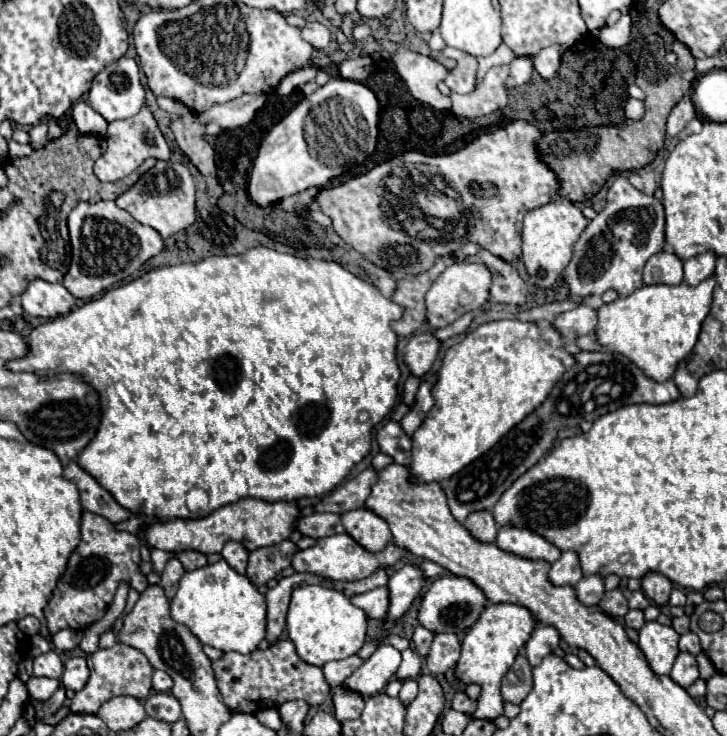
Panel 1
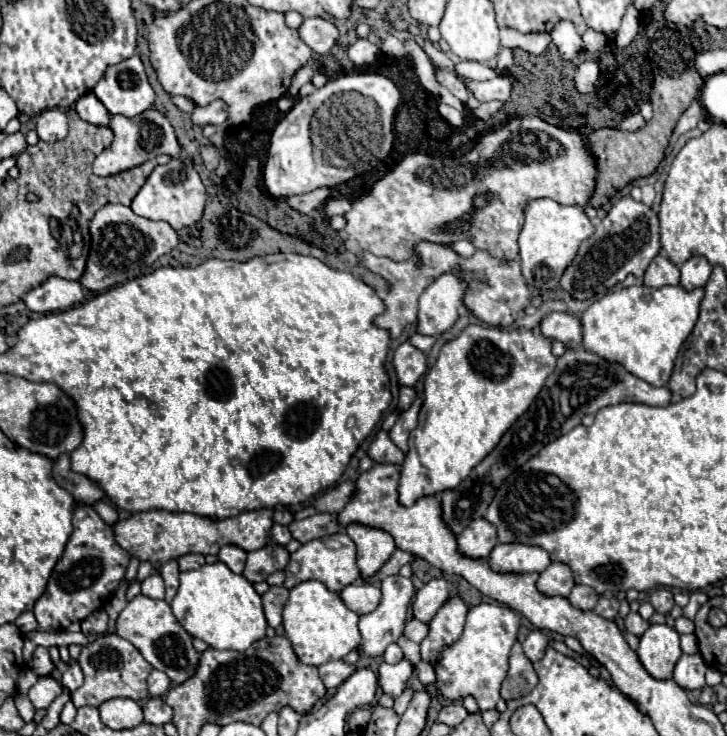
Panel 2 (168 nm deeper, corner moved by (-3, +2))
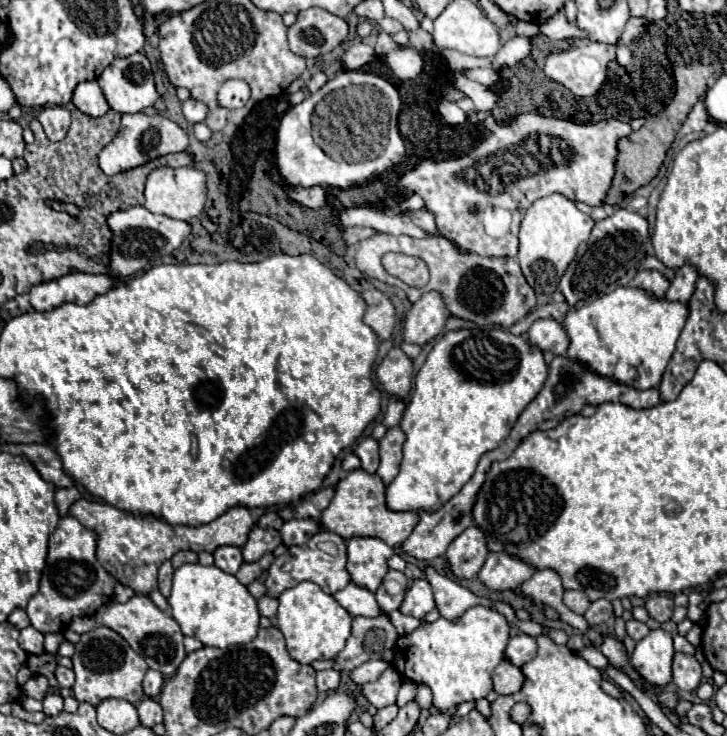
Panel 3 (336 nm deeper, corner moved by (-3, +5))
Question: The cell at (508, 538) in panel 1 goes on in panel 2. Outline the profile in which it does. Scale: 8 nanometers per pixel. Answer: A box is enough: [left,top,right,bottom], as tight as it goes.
[490,543,552,573]

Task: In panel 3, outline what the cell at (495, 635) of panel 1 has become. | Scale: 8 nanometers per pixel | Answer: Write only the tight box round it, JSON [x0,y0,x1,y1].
[394,606,510,712]

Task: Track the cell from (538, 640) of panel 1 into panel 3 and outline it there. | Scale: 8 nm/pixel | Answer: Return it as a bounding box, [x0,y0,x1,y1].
[504,634,538,666]

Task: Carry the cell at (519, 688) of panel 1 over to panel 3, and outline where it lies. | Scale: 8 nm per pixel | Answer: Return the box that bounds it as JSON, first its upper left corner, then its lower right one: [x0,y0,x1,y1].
[492,660,524,694]

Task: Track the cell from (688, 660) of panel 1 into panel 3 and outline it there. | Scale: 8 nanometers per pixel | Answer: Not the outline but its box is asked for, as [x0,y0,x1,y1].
[672,654,702,690]

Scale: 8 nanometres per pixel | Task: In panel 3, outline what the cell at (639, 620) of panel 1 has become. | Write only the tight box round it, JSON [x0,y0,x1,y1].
[626,620,650,642]

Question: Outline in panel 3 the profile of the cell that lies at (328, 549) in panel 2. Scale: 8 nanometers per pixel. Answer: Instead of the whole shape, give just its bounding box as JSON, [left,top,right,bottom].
[264,530,350,598]

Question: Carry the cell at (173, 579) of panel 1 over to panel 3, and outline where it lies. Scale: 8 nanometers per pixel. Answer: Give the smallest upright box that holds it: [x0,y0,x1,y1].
[158,560,174,596]

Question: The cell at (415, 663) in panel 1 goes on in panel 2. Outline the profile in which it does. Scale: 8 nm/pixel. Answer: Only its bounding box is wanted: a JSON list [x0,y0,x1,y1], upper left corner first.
[378,659,414,699]

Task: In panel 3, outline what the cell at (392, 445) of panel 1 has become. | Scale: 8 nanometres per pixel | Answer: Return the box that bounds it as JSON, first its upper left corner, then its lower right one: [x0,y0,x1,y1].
[354,438,380,474]

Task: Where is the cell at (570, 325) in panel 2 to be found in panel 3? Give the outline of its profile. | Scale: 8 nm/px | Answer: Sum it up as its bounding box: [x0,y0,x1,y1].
[528,320,568,356]

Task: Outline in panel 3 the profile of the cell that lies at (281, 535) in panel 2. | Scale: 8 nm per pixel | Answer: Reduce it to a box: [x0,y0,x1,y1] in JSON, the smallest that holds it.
[240,528,282,562]

